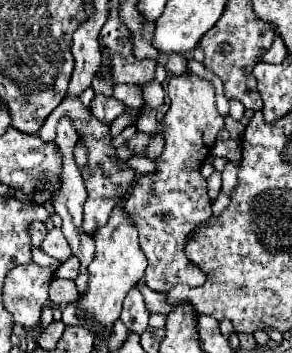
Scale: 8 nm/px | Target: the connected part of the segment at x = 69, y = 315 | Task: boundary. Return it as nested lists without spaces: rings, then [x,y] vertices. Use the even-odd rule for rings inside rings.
[[[76,301],[74,303],[70,303],[64,311],[62,311],[62,323],[64,325],[84,325],[82,321],[92,321],[90,319],[79,319],[78,315],[76,315]]]

